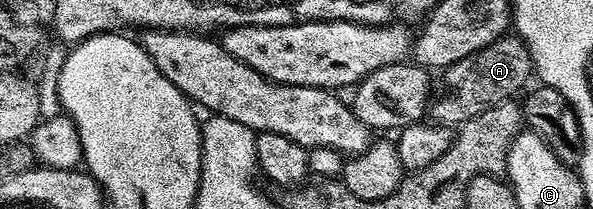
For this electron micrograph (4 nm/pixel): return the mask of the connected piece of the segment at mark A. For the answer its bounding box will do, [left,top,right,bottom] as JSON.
[428,35,533,127]

